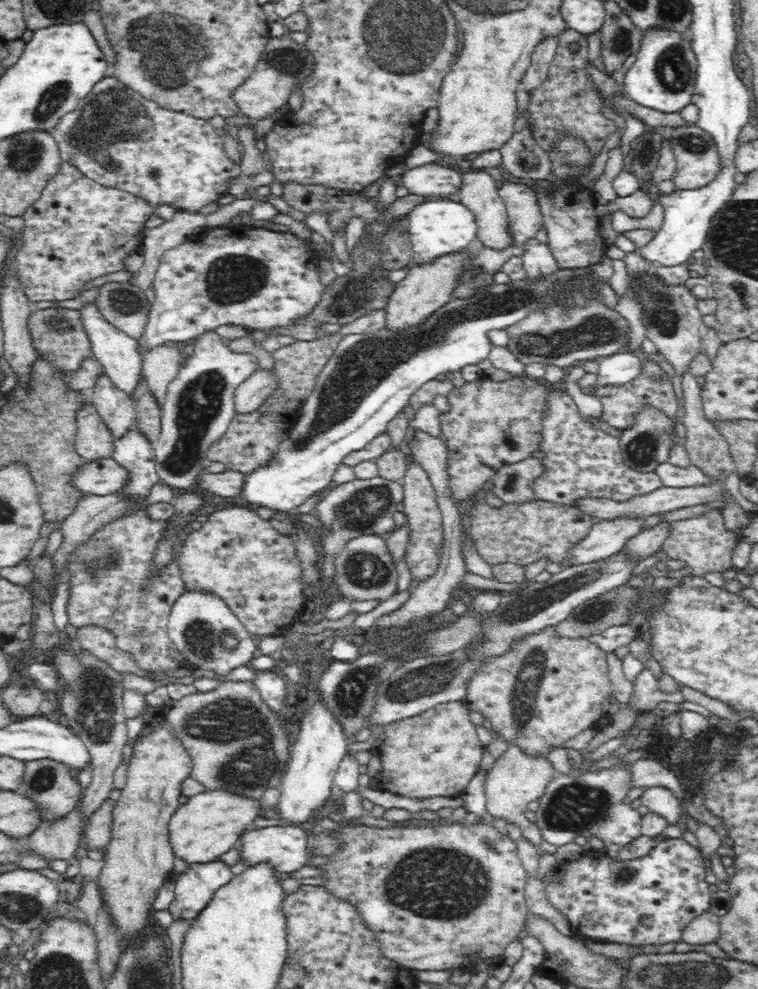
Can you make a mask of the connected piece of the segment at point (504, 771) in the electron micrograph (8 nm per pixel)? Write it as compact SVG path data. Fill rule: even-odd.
M509 746L494 761L492 768L486 772L486 811L494 818L502 818L508 823L519 826L522 838L540 850L541 833L539 828L524 816L528 802L534 802L545 794L546 786L558 772L546 756L532 758L526 751Z

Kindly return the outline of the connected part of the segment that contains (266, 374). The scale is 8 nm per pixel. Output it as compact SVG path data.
M258 368L235 390L235 411L237 413L254 412L266 396L274 392L276 376L273 368Z

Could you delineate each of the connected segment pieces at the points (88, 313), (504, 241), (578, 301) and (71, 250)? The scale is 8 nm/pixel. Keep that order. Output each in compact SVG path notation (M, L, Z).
M89 303L88 306L82 308L82 319L83 327L91 342L94 358L104 367L104 372L110 377L110 380L132 398L143 372L143 354L139 352L138 339L128 336L110 321L106 321L97 310L96 304Z
M485 170L470 171L461 176L462 183L455 199L465 204L474 215L477 222L476 240L491 249L505 249L513 244L513 239L507 230L507 210L502 197L498 195L498 186L494 178Z
M602 257L598 264L587 268L564 268L554 270L547 276L529 278L526 276L508 283L495 283L478 295L462 299L450 299L420 326L392 331L384 326L378 331L365 334L345 335L334 348L333 355L326 360L318 375L318 382L304 403L304 412L286 437L279 444L279 451L270 462L255 469L245 478L240 495L250 504L268 506L282 513L293 511L304 504L309 497L328 489L332 474L342 458L350 452L362 450L373 438L386 431L386 424L408 405L408 398L424 382L438 374L454 372L469 364L478 364L489 358L493 343L488 340L490 330L504 330L520 322L532 311L547 311L558 305L562 311L574 307L585 307L592 299L600 296L599 288L608 283L613 275L612 259Z
M62 162L60 169L46 184L40 198L31 204L23 214L25 227L22 242L18 244L15 256L15 269L25 294L32 302L53 300L62 302L76 298L80 288L102 274L124 270L122 260L128 252L140 248L126 248L126 244L140 244L143 237L144 222L154 213L152 205L143 197L122 189L100 185L98 182L83 176L73 164Z

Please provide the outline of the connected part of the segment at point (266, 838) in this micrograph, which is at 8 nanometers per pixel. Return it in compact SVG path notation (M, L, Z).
M299 825L271 826L260 830L250 828L241 834L241 840L239 842L242 846L241 861L231 866L232 872L235 875L240 874L242 870L246 870L248 866L254 866L254 864L258 864L258 862L269 862L276 869L276 872L293 873L294 871L300 870L301 868L304 868L313 857L317 856L317 854L313 854L309 849L309 835L310 832L304 831Z

